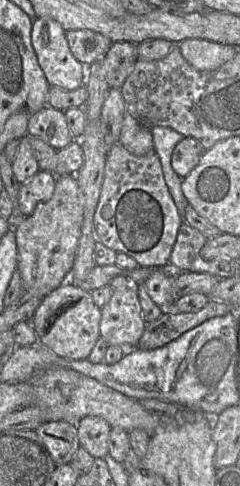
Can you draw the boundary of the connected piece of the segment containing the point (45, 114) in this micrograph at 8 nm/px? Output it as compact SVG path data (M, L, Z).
M50 106L30 115L27 134L39 137L56 150L67 147L75 140L68 128L64 111Z

